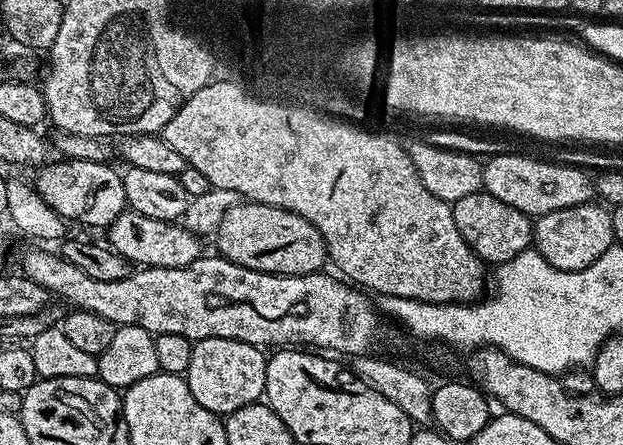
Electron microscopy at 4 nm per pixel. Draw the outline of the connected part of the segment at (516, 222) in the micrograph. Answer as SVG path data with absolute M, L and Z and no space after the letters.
M483 192L456 200L452 203L452 209L460 236L464 236L468 248L472 248L472 252L476 252L483 263L510 262L512 256L520 256L520 252L531 249L534 223L531 215L520 212L520 208L512 208L512 204L504 204L504 200L496 200L496 196Z

